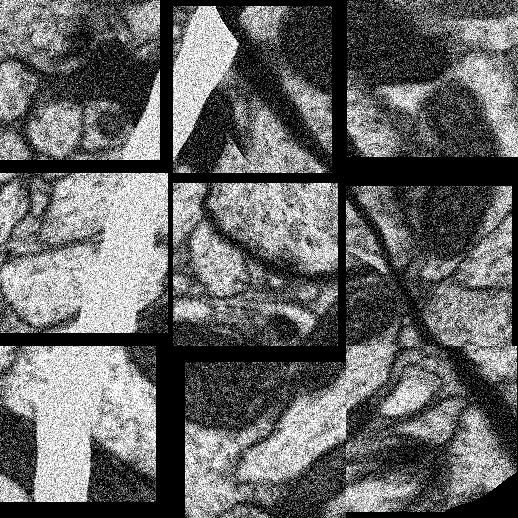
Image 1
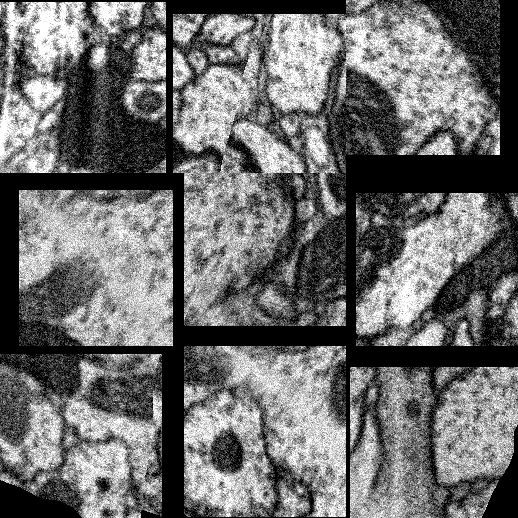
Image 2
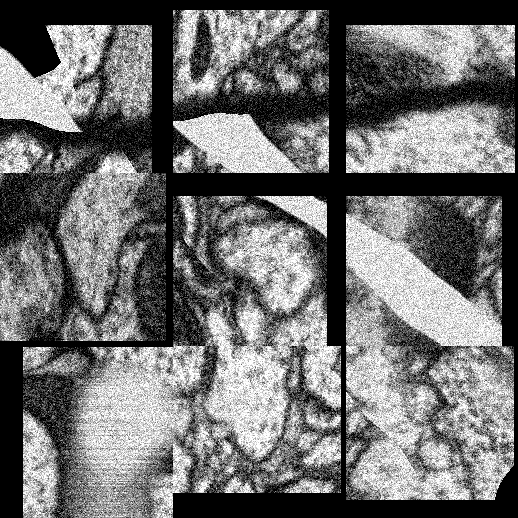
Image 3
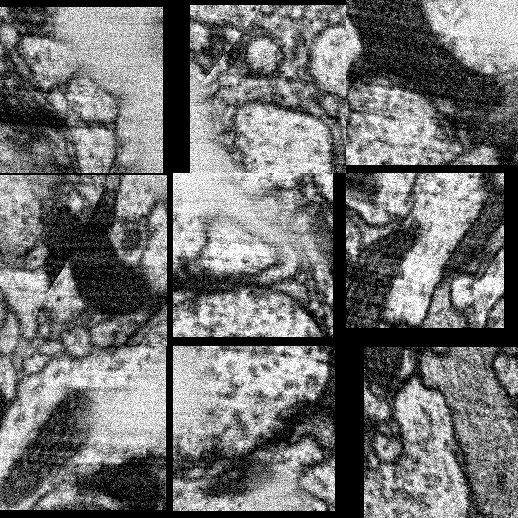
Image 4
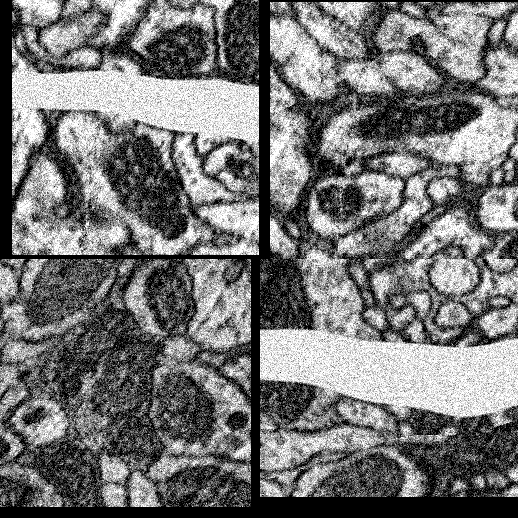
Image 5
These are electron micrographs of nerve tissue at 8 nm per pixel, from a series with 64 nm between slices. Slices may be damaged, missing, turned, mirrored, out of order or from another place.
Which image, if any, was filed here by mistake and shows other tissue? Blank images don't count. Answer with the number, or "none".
5

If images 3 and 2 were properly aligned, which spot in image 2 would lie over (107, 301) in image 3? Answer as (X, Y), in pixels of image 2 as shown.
(431, 131)

